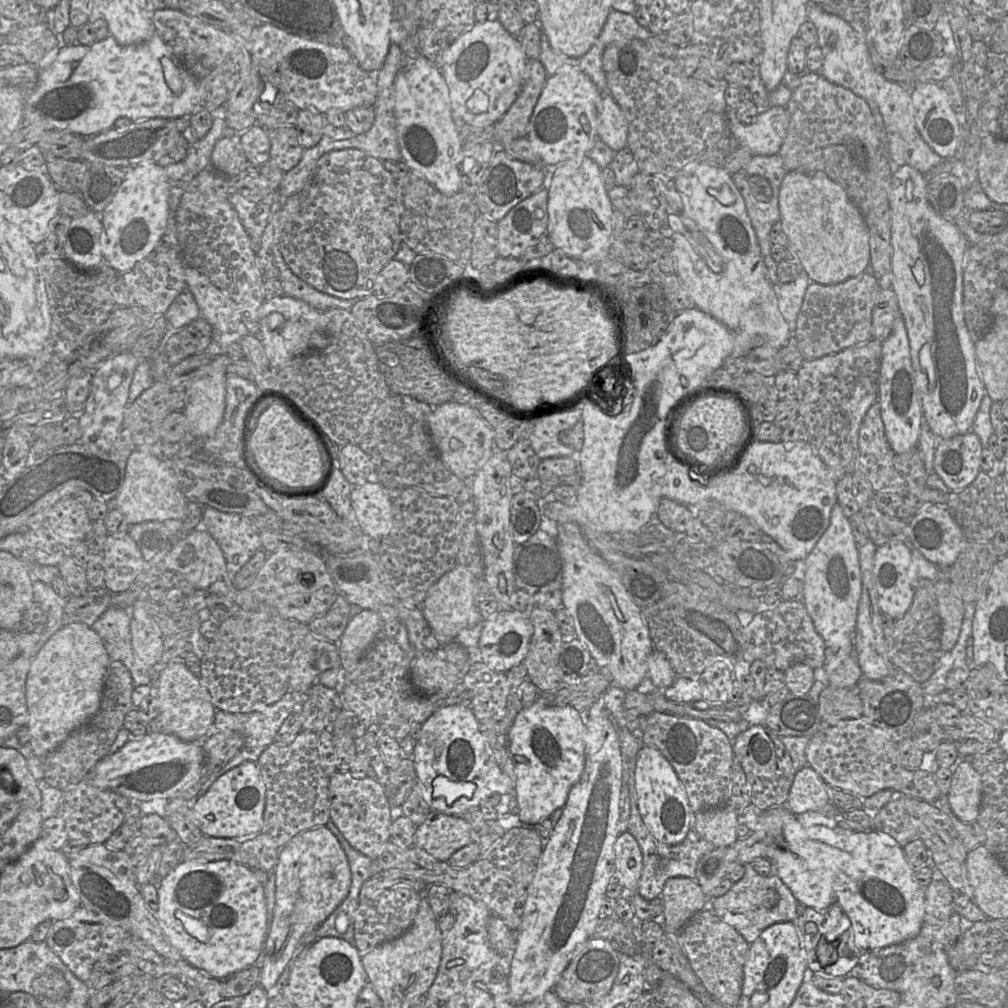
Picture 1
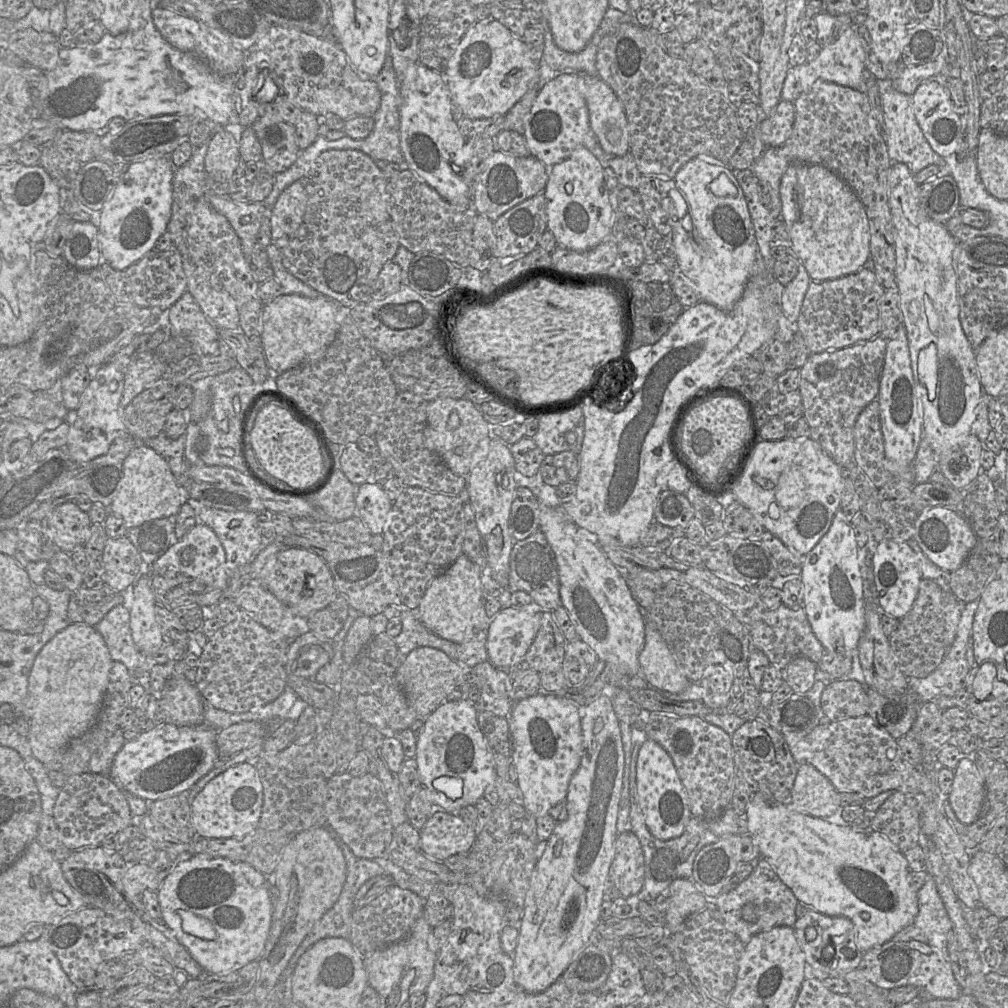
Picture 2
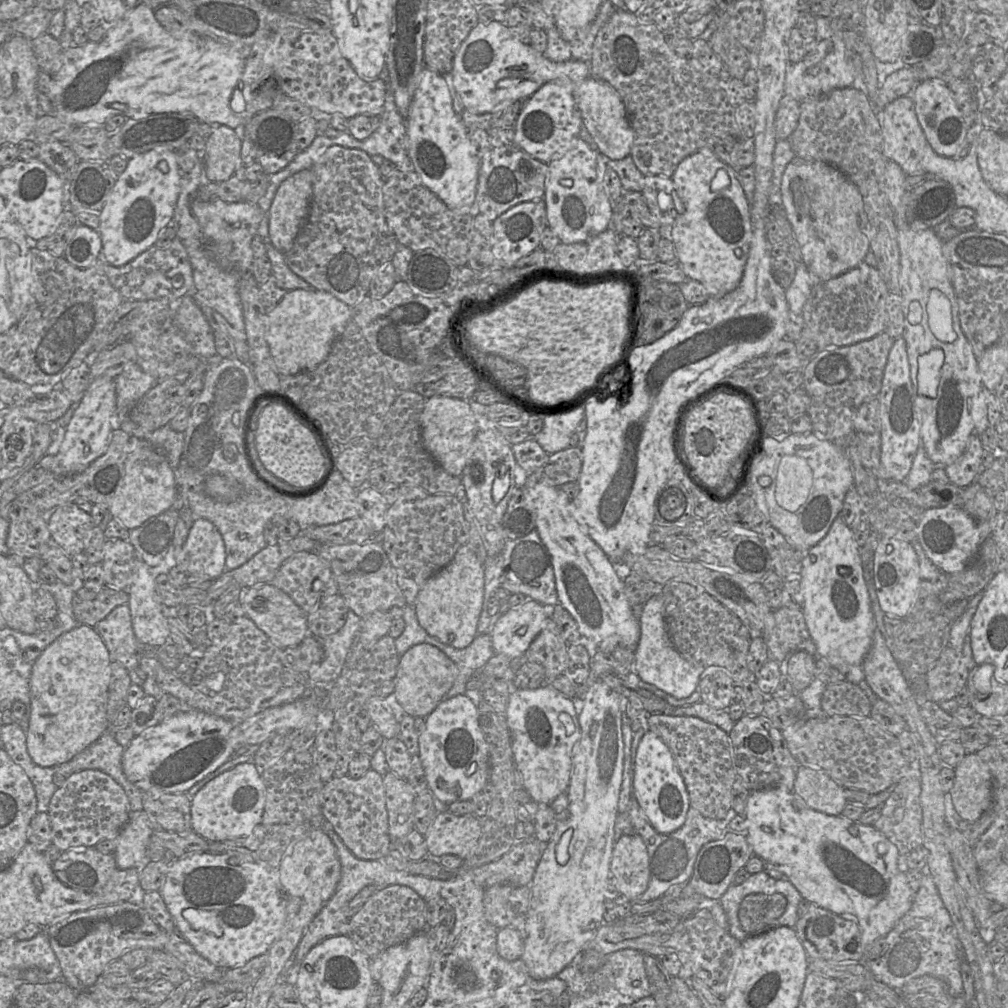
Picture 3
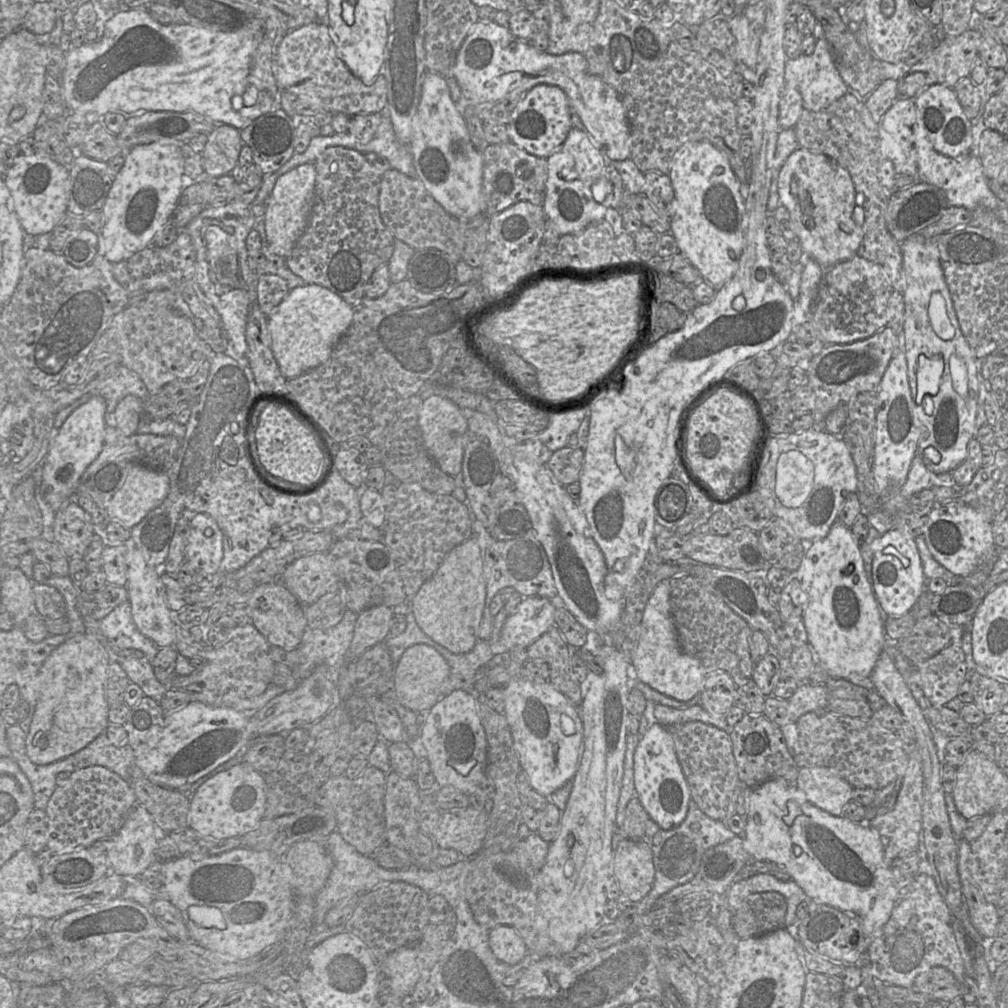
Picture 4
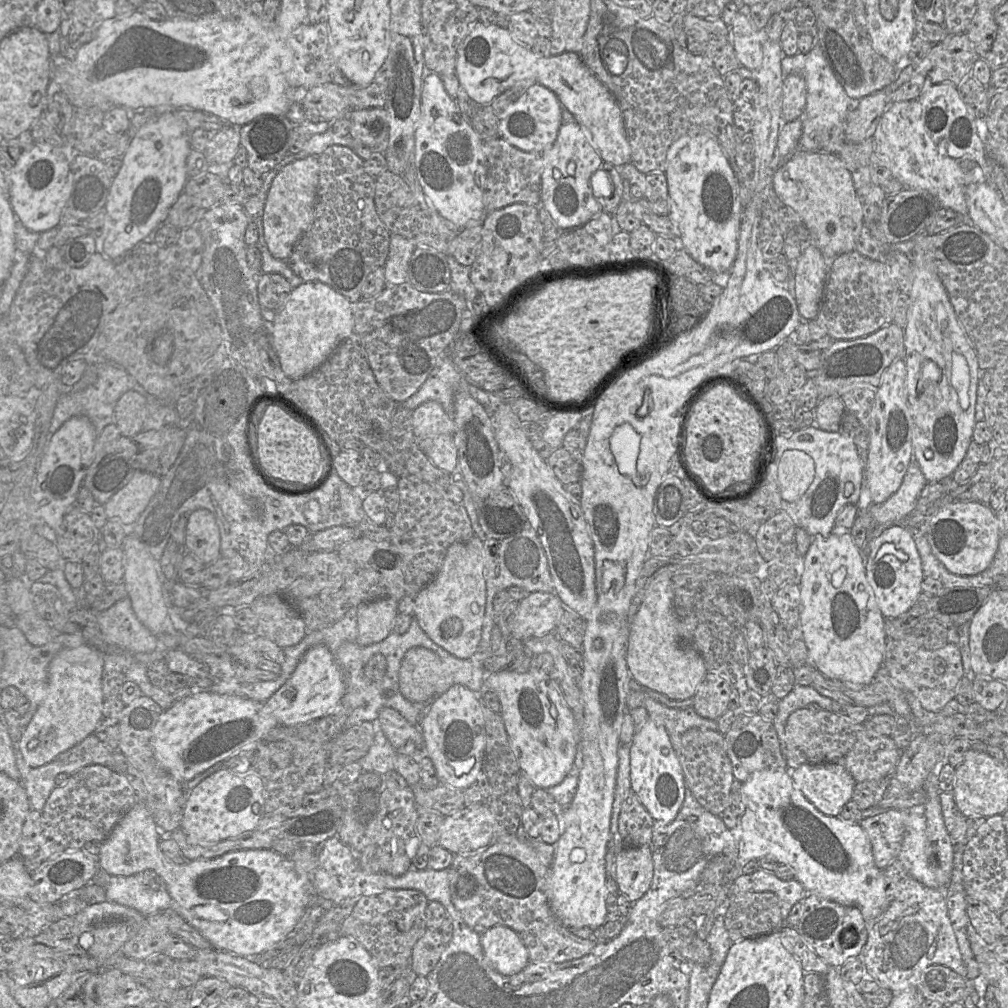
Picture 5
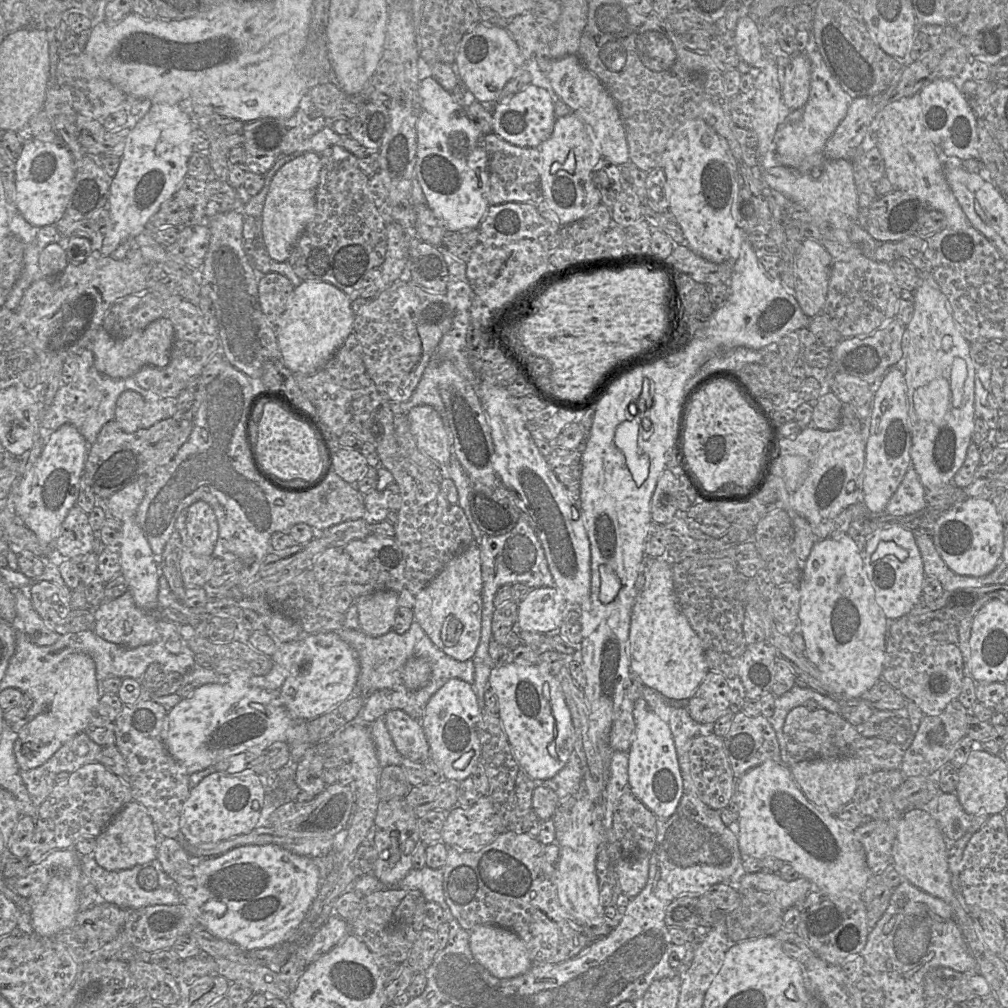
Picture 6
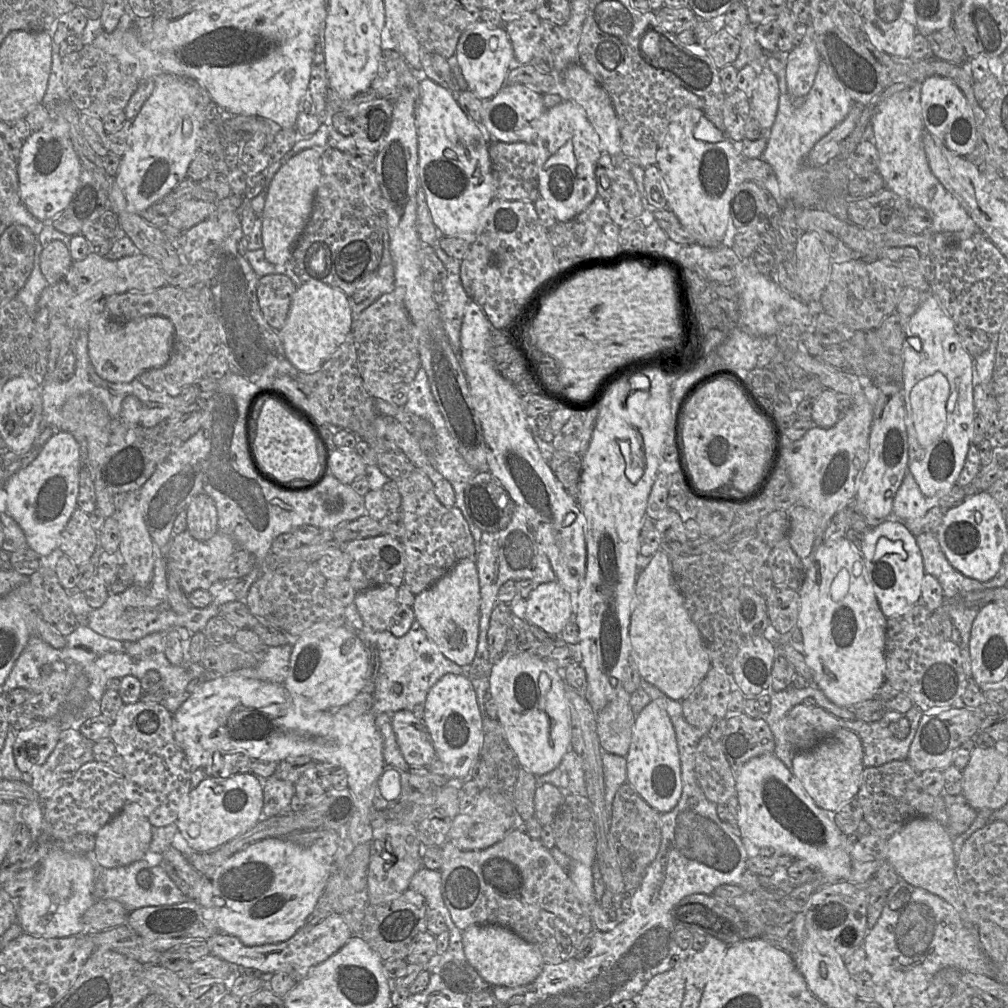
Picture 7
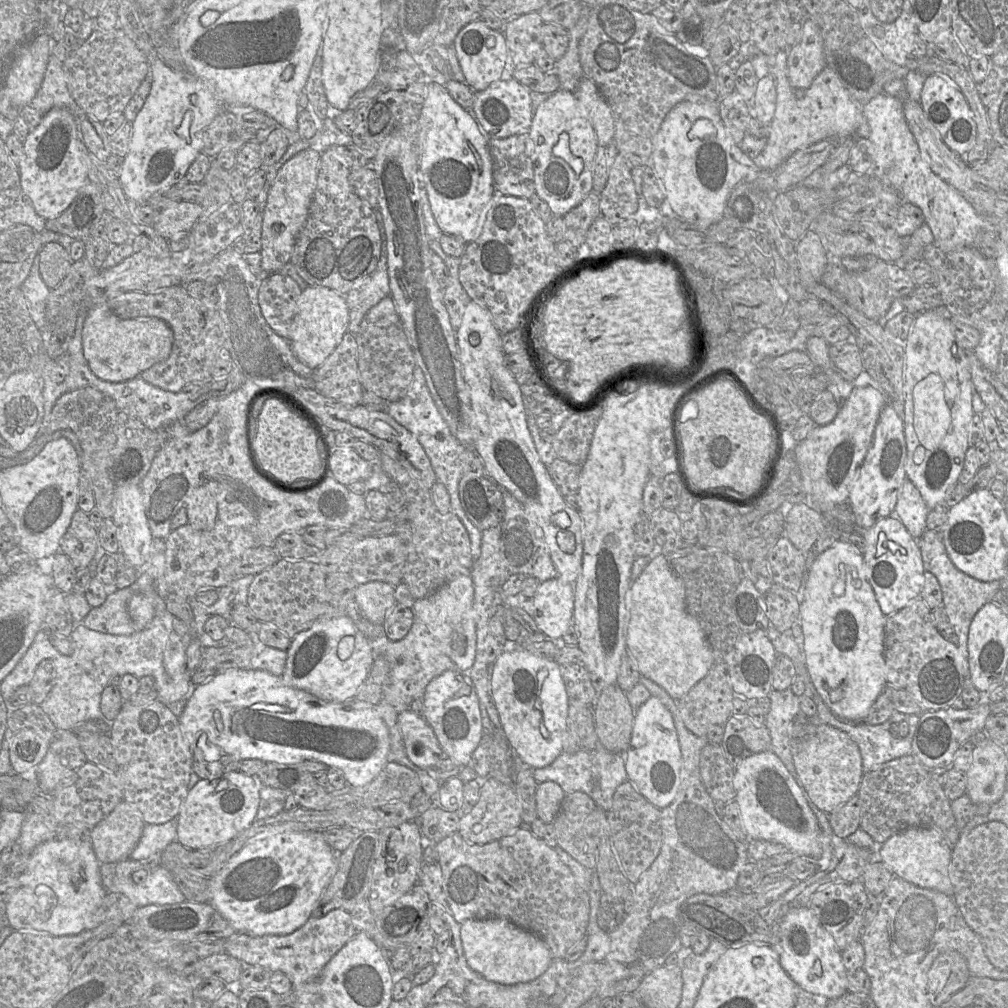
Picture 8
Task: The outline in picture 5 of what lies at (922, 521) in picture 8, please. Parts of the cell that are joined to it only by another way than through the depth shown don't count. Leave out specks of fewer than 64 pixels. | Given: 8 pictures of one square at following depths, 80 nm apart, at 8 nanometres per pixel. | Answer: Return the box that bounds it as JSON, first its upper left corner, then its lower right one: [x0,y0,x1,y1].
[869,460,928,526]

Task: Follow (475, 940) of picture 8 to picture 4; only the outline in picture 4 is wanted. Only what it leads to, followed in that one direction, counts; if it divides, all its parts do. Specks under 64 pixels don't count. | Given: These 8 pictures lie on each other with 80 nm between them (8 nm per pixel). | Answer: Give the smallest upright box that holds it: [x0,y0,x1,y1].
[489,926,529,966]

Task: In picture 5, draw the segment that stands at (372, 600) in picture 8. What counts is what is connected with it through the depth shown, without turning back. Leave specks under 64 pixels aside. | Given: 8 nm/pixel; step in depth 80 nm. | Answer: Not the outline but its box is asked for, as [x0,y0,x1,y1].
[357,598,398,646]

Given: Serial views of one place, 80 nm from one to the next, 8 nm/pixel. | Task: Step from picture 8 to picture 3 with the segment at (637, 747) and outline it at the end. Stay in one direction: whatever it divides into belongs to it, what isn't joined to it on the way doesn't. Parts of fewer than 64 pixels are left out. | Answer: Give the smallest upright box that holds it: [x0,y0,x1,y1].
[633,730,690,833]

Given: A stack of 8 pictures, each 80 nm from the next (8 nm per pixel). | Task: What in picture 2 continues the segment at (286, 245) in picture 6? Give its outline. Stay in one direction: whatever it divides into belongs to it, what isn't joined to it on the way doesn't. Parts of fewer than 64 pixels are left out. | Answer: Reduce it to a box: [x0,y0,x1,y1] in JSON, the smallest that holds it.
[269,180,307,249]

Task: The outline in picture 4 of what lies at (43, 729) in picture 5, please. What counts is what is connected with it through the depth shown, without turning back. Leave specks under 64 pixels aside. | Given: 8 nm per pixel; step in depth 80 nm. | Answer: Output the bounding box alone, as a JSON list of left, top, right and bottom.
[26,634,109,765]

